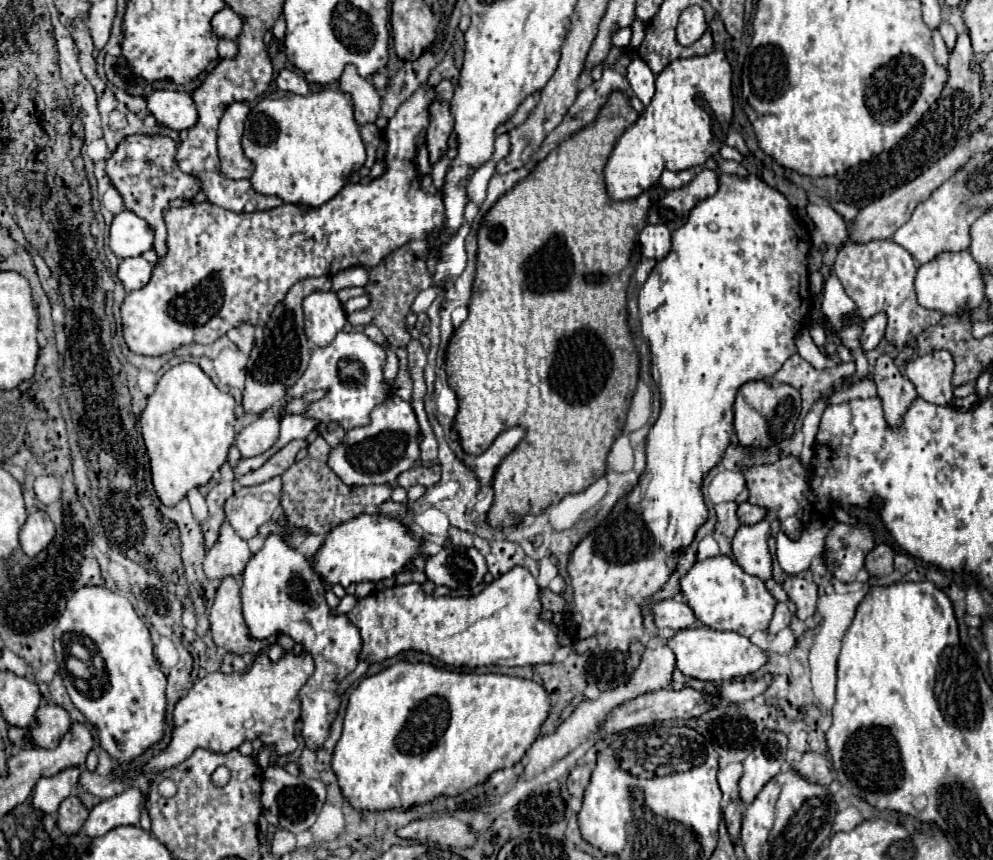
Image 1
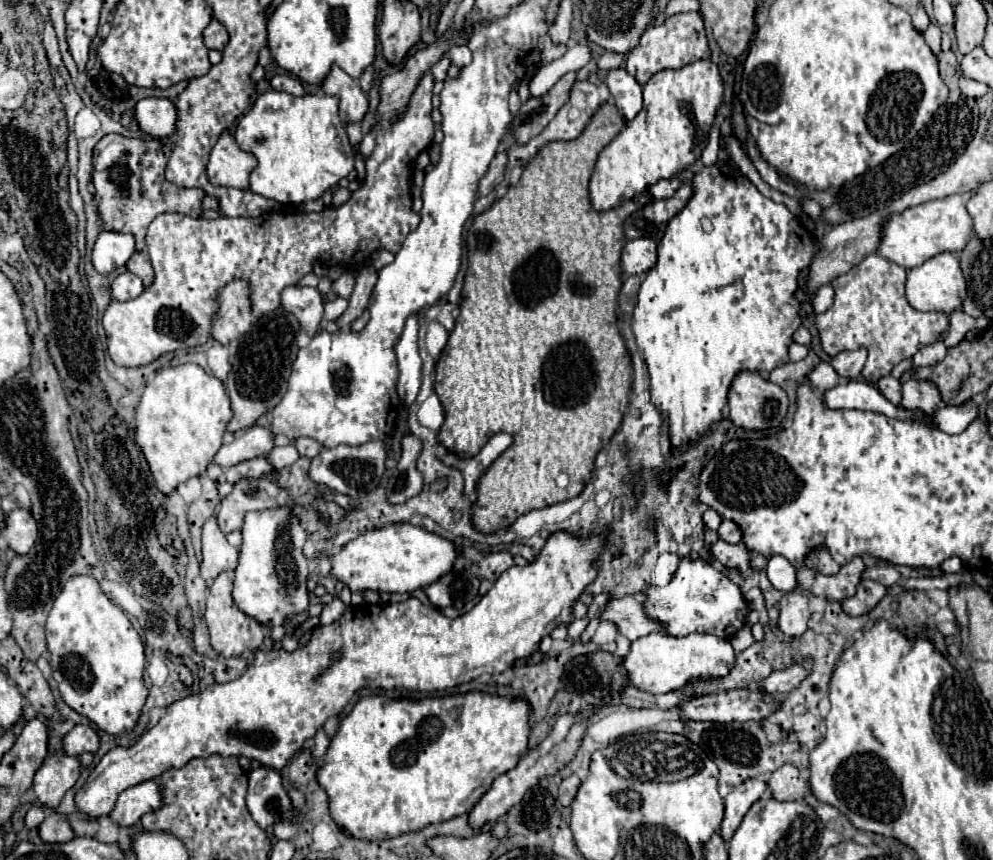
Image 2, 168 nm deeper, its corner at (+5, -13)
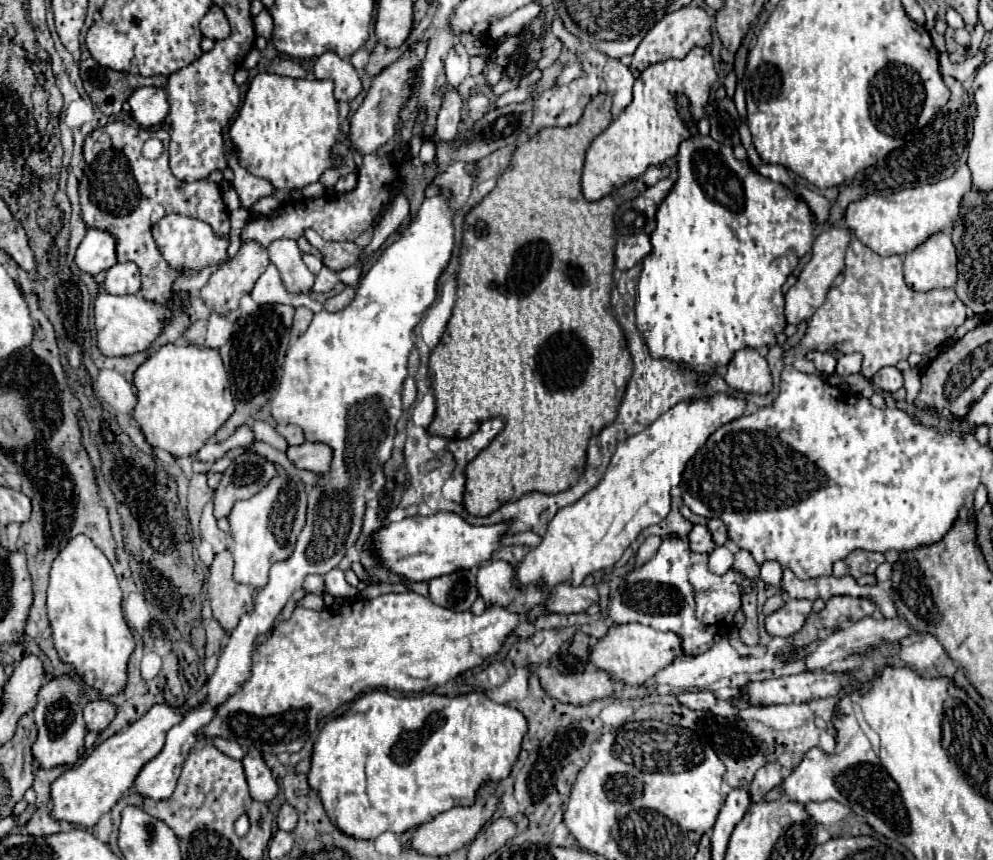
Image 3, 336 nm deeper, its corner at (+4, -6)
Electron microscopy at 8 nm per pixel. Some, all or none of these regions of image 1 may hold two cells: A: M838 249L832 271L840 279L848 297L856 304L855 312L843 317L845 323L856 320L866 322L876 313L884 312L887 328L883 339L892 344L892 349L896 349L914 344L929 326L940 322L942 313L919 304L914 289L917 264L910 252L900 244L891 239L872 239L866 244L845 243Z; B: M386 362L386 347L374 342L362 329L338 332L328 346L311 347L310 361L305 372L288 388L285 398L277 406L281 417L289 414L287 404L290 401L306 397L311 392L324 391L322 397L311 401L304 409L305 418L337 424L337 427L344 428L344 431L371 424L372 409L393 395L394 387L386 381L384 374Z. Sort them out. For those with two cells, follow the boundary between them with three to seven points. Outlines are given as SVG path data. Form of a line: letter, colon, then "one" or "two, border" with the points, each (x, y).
A: one
B: one

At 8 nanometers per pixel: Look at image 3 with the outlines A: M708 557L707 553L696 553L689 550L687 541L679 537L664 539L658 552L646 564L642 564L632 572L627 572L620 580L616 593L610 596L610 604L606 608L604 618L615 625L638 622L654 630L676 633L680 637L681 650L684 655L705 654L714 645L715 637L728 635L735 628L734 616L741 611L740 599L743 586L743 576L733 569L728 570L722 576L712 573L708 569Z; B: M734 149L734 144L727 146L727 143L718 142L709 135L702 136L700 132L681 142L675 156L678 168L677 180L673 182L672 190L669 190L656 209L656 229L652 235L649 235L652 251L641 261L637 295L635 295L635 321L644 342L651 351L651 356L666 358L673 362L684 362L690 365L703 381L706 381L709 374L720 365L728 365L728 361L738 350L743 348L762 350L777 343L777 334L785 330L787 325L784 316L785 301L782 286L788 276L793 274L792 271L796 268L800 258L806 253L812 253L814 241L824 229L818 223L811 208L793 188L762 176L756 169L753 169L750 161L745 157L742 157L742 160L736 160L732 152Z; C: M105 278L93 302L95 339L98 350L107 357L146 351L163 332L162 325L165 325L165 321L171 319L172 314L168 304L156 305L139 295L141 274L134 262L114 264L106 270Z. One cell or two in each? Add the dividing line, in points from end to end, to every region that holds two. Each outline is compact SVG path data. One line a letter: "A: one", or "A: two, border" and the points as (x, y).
A: one
B: one
C: two, border (102, 288), (112, 294), (138, 295)

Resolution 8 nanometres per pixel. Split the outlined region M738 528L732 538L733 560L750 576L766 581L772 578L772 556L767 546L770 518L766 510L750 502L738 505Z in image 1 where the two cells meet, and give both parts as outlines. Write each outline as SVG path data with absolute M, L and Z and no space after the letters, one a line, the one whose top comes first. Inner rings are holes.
M750 502L739 504L736 509L736 515L738 515L738 523L740 526L751 526L760 522L762 519L768 518L764 508L759 508L759 506L750 504Z
M770 518L751 526L740 526L732 538L733 560L750 576L766 581L772 578L772 556L767 546Z

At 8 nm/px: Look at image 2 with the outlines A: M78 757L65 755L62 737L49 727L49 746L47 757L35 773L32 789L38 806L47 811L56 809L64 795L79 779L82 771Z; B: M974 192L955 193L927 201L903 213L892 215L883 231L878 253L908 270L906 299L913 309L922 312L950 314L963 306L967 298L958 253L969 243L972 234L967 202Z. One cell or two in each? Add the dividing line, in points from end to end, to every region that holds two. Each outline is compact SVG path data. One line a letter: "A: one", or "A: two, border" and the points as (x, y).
A: one
B: two, border (957, 254), (948, 251), (939, 252), (908, 270)

